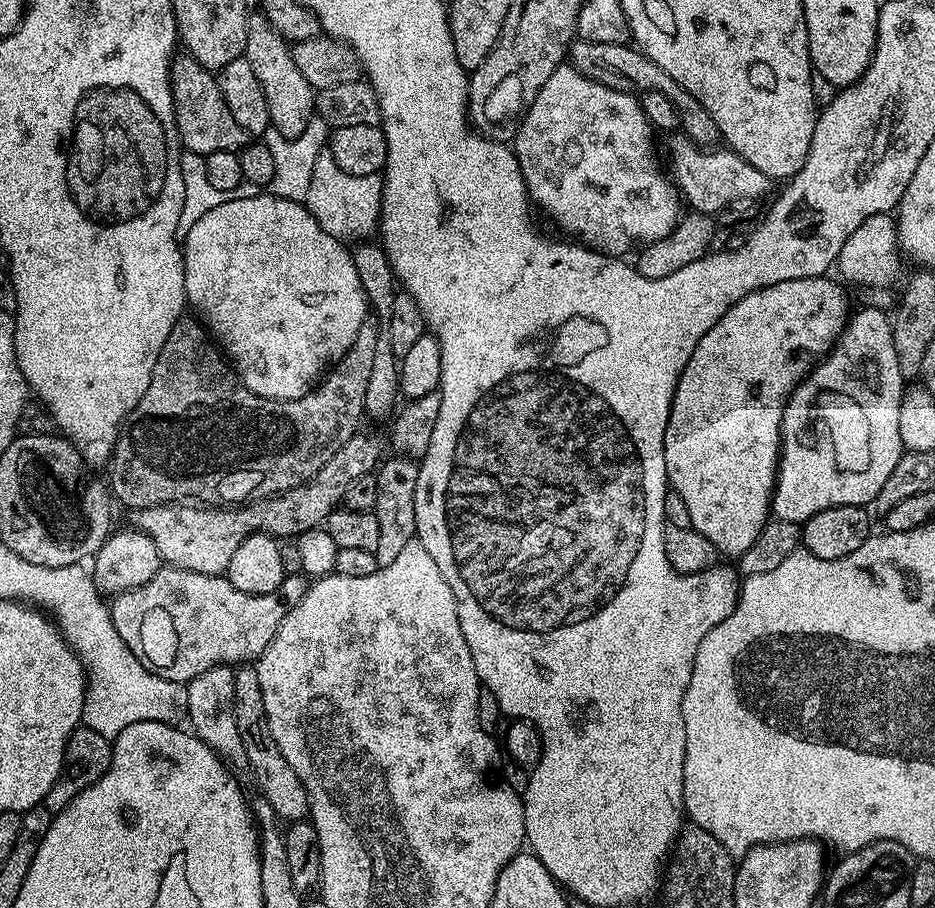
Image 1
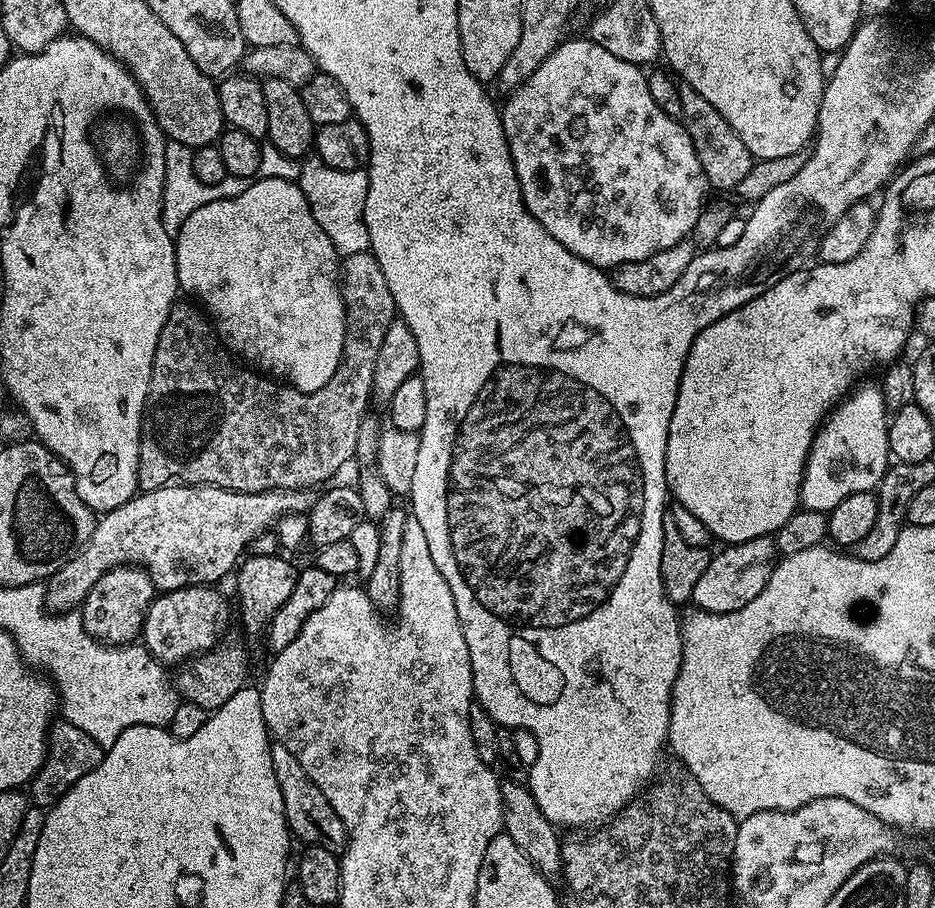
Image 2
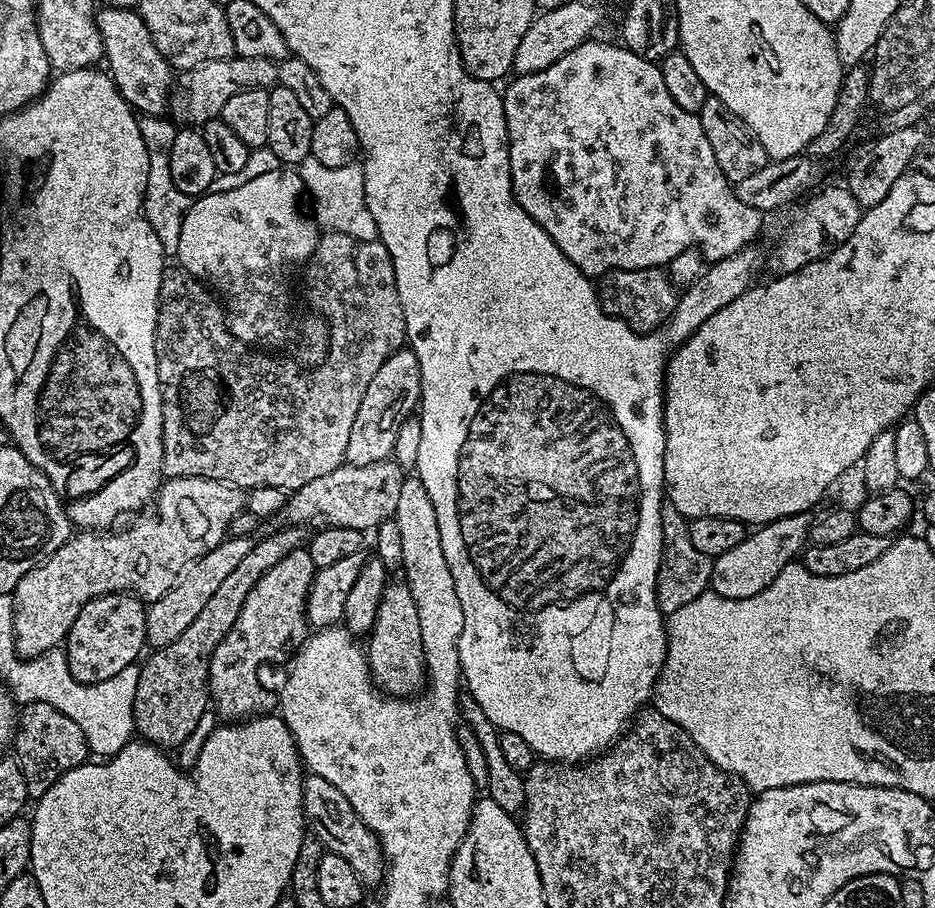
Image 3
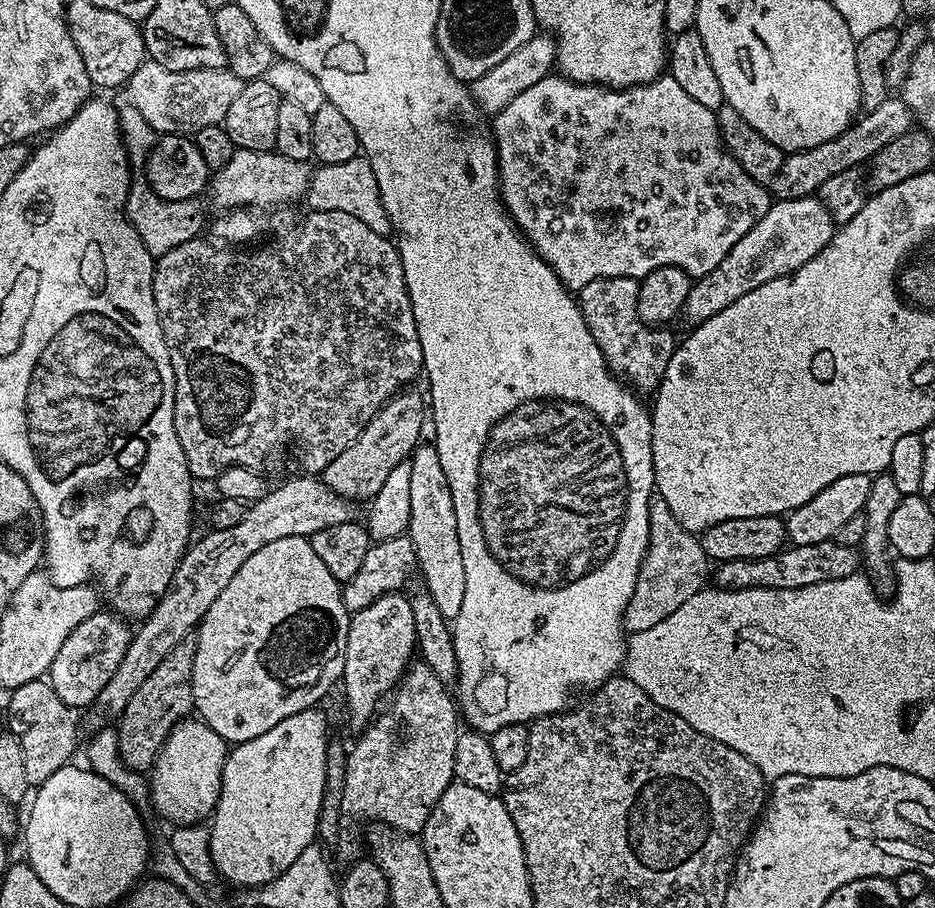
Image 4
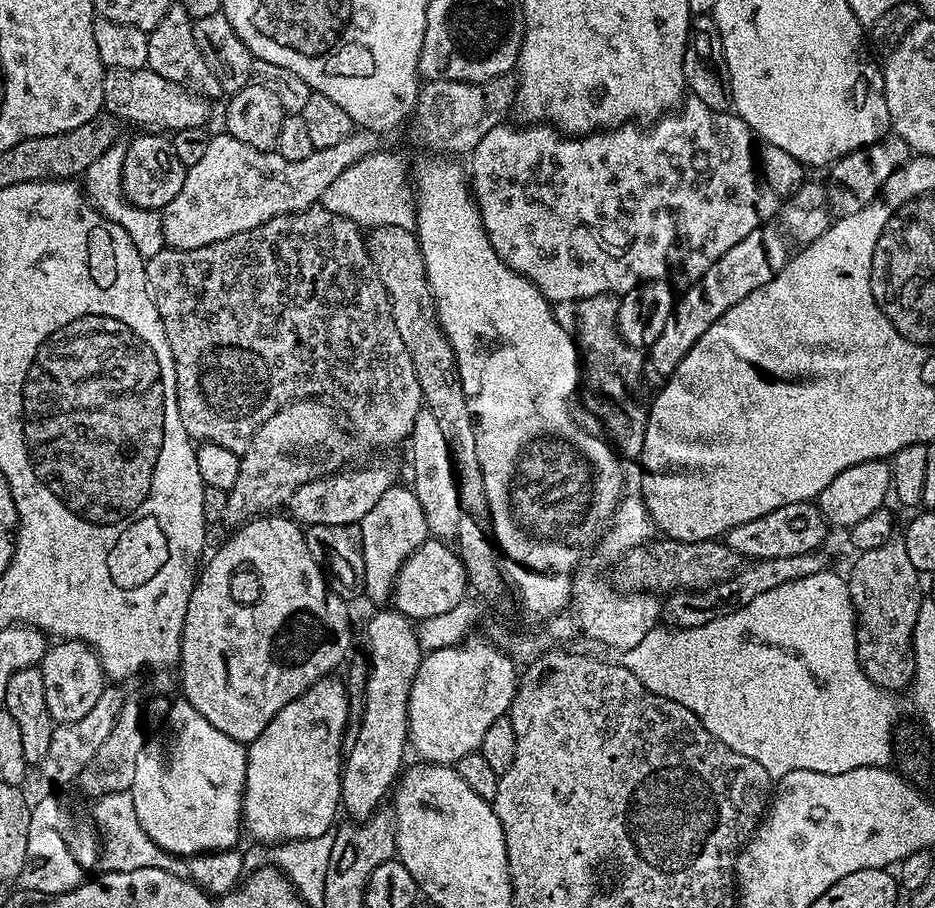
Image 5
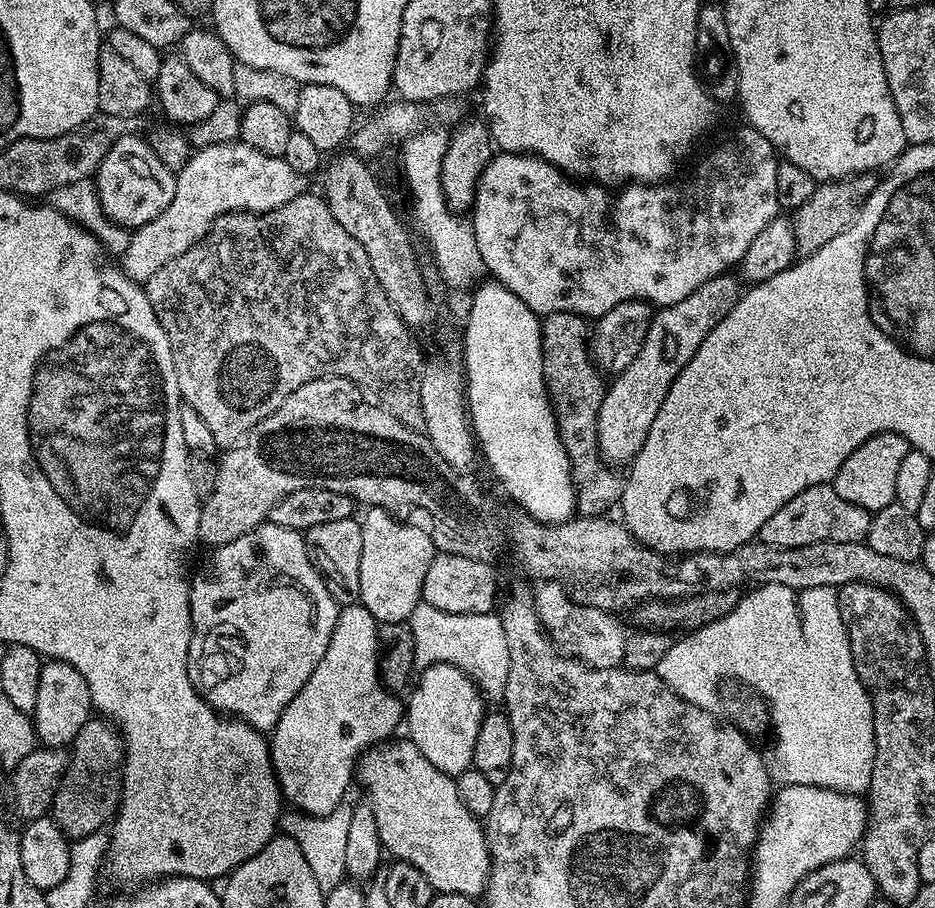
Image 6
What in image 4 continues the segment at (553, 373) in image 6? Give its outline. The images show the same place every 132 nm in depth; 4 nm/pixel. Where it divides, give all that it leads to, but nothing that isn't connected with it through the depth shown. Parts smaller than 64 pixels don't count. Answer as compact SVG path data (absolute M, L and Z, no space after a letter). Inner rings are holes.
M594 278L594 282L586 282L586 286L580 288L578 303L582 310L582 318L586 318L586 326L594 342L598 342L598 350L602 350L602 358L608 363L612 375L631 386L637 393L652 394L660 387L678 340L668 333L667 327L644 324L642 318L638 318L639 290L640 280L634 278Z

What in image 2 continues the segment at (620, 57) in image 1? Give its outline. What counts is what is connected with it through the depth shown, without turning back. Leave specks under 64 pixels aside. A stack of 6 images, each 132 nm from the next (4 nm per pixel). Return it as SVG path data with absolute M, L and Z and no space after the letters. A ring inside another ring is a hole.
M680 84L680 97L682 98L682 114L679 119L684 125L686 134L690 134L690 142L694 142L694 154L698 154L698 162L702 162L702 170L708 179L709 189L718 191L720 194L731 193L743 178L748 175L755 164L755 157L752 157L742 138L734 133L734 128L698 90L694 90L689 84Z

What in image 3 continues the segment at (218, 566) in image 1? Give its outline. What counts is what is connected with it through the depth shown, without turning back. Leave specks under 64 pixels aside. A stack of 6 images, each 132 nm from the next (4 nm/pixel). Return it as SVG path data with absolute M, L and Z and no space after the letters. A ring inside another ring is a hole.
M173 476L161 483L150 510L144 510L125 532L116 530L80 530L69 536L46 562L18 582L14 593L14 630L16 631L16 653L22 657L41 656L59 649L74 626L74 618L82 611L82 606L99 596L128 592L145 602L162 598L180 581L180 576L198 558L205 556L214 546L218 546L228 536L228 527L235 515L245 511L246 496L233 484L223 484L201 476Z

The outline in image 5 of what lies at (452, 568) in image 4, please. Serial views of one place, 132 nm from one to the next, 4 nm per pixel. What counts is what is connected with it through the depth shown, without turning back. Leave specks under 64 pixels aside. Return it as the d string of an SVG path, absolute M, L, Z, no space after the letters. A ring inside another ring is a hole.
M421 410L418 418L414 418L414 430L410 437L412 444L412 481L410 487L416 493L422 506L422 514L426 514L426 526L435 539L445 542L455 541L460 521L460 495L456 485L456 469L452 467L450 446L446 446L446 438L442 438L442 429L434 414Z

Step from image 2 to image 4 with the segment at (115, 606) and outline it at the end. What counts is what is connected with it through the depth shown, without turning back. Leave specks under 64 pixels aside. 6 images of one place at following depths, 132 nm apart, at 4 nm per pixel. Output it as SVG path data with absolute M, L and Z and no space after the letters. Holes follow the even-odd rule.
M98 610L86 618L86 622L78 625L70 633L70 638L62 642L62 650L58 650L50 666L46 679L54 694L58 694L58 698L62 698L70 709L91 709L98 694L102 694L102 689L106 687L106 682L114 678L114 670L118 670L118 662L122 662L126 654L132 633L133 629L121 617L108 610Z

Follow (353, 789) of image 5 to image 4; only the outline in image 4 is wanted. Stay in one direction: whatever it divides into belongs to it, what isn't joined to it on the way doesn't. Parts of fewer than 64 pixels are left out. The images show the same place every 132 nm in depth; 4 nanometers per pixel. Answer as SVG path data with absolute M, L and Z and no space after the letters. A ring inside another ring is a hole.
M388 592L366 606L366 610L351 613L342 687L348 699L348 720L352 723L353 733L359 734L368 727L382 701L408 671L408 665L413 663L417 652L414 610L407 595Z

